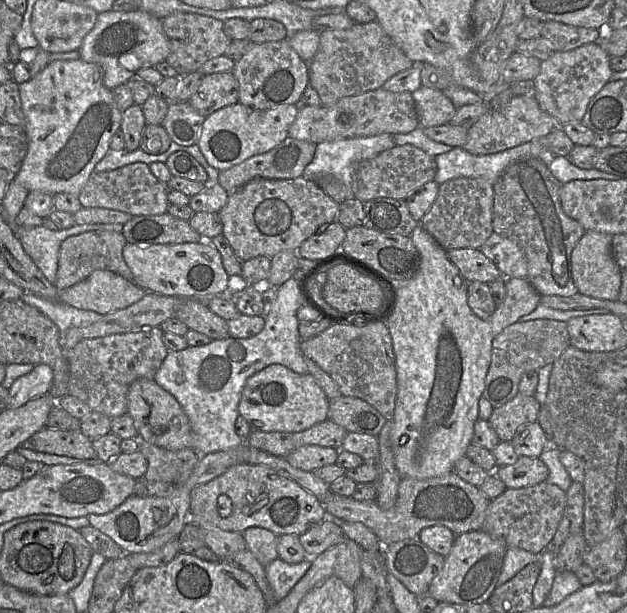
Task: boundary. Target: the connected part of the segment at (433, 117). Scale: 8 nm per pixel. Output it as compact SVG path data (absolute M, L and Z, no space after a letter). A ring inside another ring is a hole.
M421 86L412 97L422 128L449 124L458 108L442 91L429 87Z

